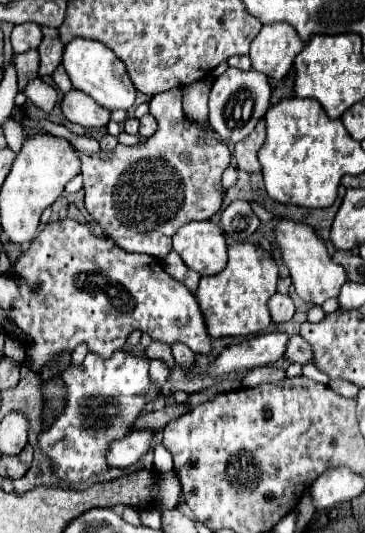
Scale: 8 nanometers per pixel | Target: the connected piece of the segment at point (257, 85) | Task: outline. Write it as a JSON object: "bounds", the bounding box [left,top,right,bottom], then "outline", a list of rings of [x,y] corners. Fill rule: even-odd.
{"bounds":[209,67,271,143],"outline":[[[229,67],[229,69],[227,69],[221,77],[217,77],[215,83],[213,83],[213,89],[211,89],[211,95],[209,95],[209,123],[213,125],[213,129],[217,131],[217,135],[219,135],[225,143],[237,143],[237,141],[241,141],[243,137],[247,137],[247,135],[255,129],[255,125],[265,117],[265,111],[267,111],[267,107],[269,107],[269,99],[271,99],[271,87],[269,87],[267,75],[263,75],[263,73],[255,71],[255,69],[251,69],[251,71],[237,71],[237,69]],[[239,91],[251,93],[251,97],[253,97],[253,101],[255,101],[255,105],[253,105],[253,115],[251,115],[251,119],[245,123],[243,129],[229,129],[227,123],[225,123],[225,105],[227,105],[227,101],[229,101],[233,95],[237,95]]]}

